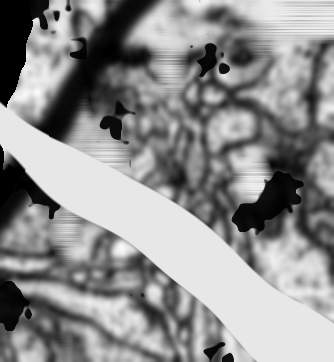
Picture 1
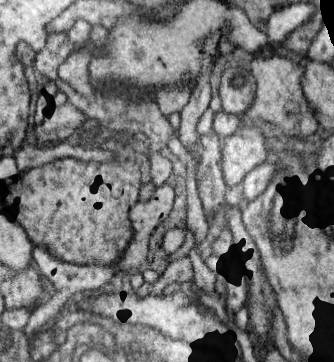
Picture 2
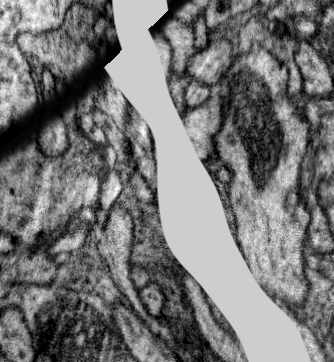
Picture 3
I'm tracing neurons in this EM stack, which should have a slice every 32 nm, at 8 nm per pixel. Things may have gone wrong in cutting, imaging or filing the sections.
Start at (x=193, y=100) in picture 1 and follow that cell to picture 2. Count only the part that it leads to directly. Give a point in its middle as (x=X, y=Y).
(x=205, y=126)

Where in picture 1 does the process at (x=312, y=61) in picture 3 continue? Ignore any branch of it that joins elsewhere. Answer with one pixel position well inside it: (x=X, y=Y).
(x=332, y=89)

